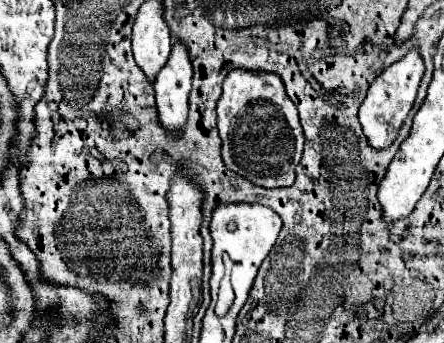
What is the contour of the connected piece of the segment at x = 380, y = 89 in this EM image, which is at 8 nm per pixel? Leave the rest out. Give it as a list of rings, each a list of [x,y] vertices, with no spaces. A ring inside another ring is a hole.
[[[411,49],[403,59],[389,65],[369,87],[365,101],[359,107],[359,121],[363,125],[363,133],[367,135],[371,147],[387,147],[395,141],[399,127],[403,125],[409,109],[413,107],[413,101],[417,97],[419,83],[423,79],[425,65],[423,57],[417,49]]]

